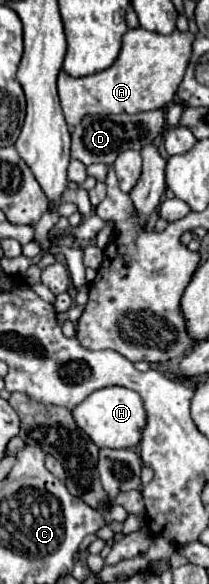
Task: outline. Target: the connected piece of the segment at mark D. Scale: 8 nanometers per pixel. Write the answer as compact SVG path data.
M145 111L145 113L135 113L135 115L85 115L79 125L73 127L71 131L71 157L81 161L83 165L91 163L107 163L111 165L123 149L143 149L147 141L153 141L163 129L163 111Z

